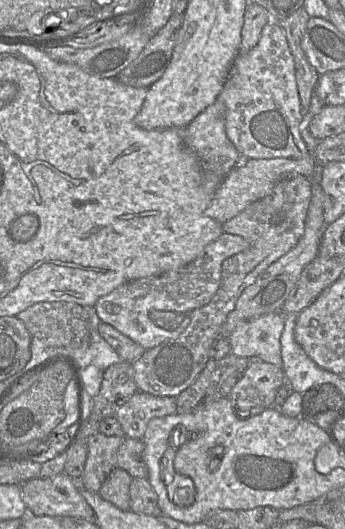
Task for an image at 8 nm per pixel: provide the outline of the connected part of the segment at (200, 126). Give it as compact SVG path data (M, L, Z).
M216 99L181 129L181 136L187 148L195 153L207 170L220 176L227 176L243 160L227 137L225 116L224 103Z

